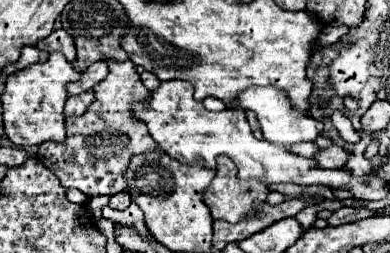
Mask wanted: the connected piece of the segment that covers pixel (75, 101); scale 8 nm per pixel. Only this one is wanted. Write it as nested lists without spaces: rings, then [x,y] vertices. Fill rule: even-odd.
[[[90,90],[90,92],[84,92],[84,94],[80,94],[80,96],[70,96],[68,100],[66,100],[66,108],[64,108],[64,114],[66,116],[80,116],[80,114],[84,114],[86,112],[86,108],[90,106],[94,102],[94,92]]]

